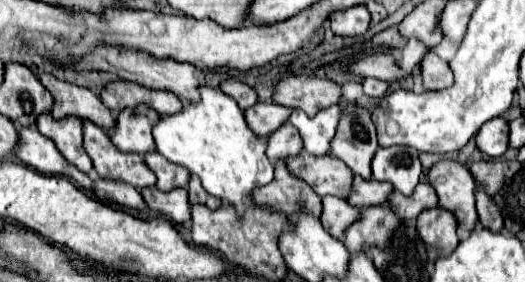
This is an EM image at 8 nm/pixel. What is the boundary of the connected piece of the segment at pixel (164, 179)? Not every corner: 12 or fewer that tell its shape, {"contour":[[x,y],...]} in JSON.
{"contour":[[156,150],[144,162],[158,178],[156,188],[166,192],[188,184],[184,166],[166,162]]}

